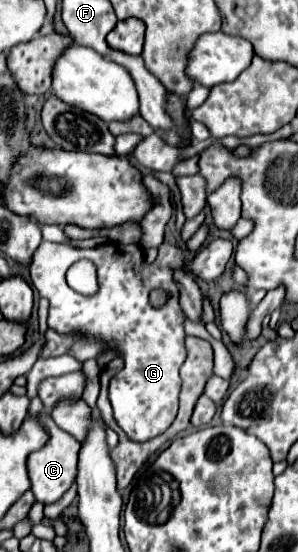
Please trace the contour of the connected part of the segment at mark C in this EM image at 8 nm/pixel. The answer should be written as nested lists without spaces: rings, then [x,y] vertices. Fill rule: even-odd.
[[[38,397],[32,399],[28,413],[36,415],[40,419],[40,423],[50,433],[48,445],[44,445],[44,449],[38,449],[36,453],[32,453],[32,457],[28,457],[28,473],[32,477],[32,493],[36,495],[38,501],[42,501],[44,505],[50,505],[50,503],[56,503],[72,487],[72,483],[78,477],[78,449],[80,449],[80,443],[70,433],[56,427],[56,423],[44,411],[42,401]]]

